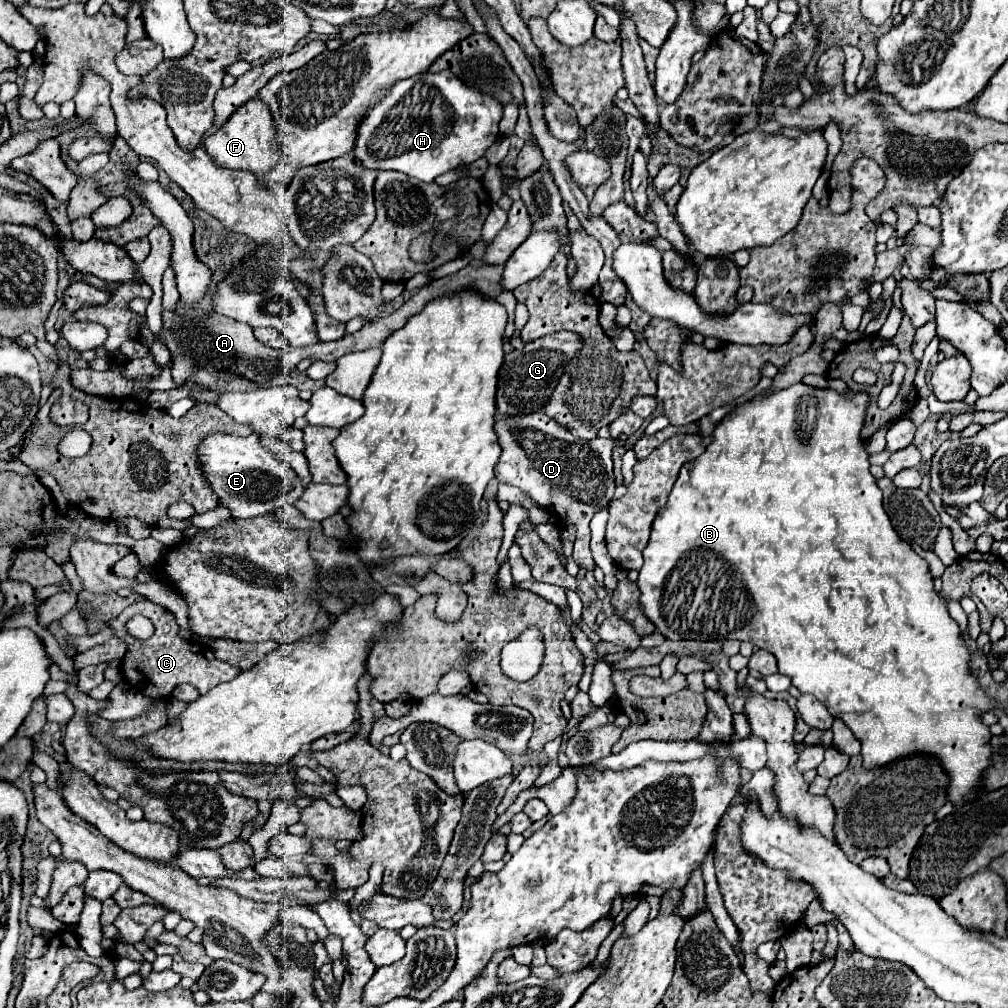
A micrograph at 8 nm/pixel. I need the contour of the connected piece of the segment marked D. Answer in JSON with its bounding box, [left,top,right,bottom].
[494,412,616,570]

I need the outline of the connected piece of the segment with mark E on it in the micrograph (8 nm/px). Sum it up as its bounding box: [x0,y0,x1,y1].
[198,434,304,518]

